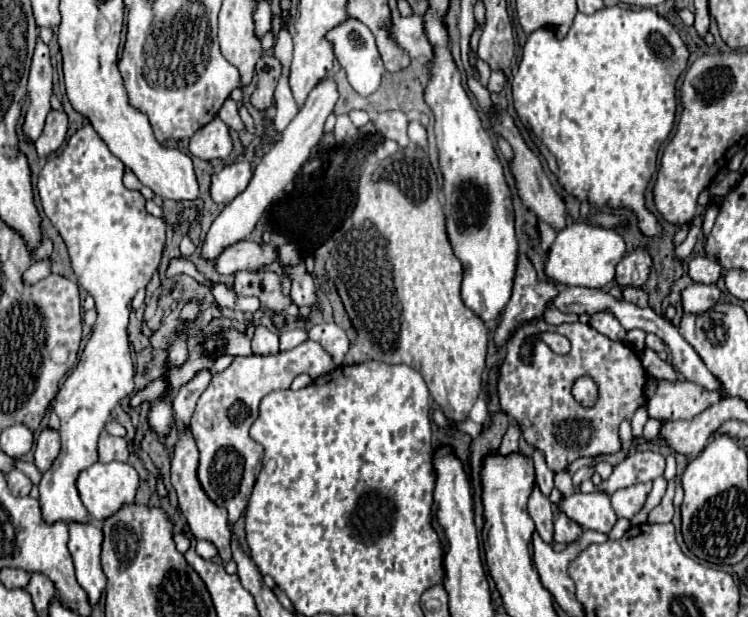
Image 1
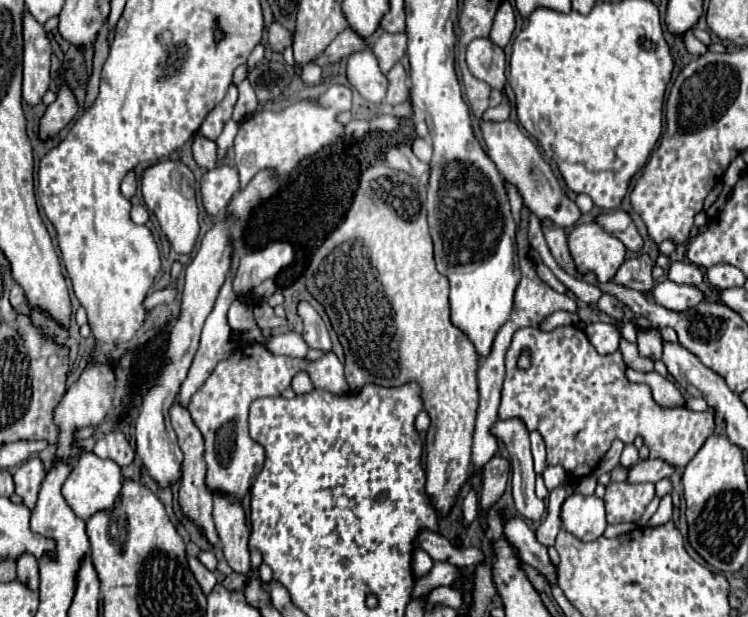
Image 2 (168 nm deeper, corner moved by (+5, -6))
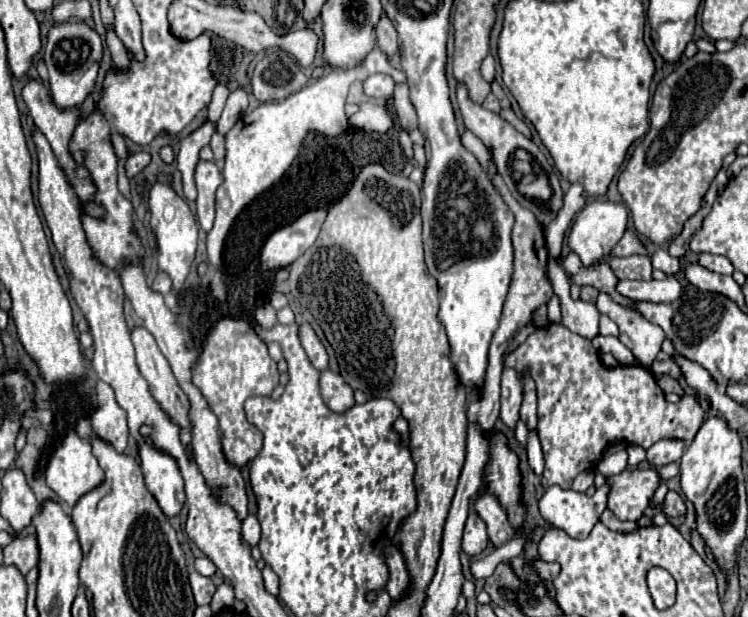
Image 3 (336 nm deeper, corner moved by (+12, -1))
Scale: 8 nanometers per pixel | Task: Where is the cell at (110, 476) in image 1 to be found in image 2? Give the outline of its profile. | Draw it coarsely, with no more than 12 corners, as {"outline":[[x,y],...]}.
{"outline":[[85,451],[63,483],[77,517],[111,509],[121,467]]}

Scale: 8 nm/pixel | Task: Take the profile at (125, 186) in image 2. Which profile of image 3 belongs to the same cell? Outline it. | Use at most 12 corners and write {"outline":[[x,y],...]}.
{"outline":[[146,152],[130,154],[124,164],[126,176],[134,178],[148,162]]}

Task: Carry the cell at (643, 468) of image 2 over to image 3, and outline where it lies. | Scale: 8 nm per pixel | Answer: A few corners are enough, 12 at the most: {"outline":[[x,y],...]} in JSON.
{"outline":[[660,440],[646,450],[646,460],[660,468],[678,462],[686,444]]}

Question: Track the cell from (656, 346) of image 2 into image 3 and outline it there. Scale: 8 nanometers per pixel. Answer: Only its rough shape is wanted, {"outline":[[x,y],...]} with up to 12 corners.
{"outline":[[600,292],[596,306],[620,328],[620,342],[652,364],[664,332]]}

